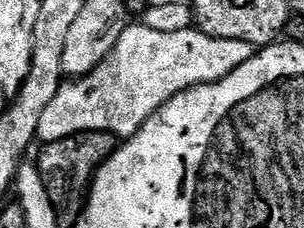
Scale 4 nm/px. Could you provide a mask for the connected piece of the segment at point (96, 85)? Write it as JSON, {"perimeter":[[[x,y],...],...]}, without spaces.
{"perimeter":[[[129,25],[114,49],[89,75],[60,84],[58,93],[38,121],[36,139],[53,143],[80,131],[108,131],[117,137],[138,133],[147,119],[178,93],[229,75],[250,61],[254,49],[246,41],[210,37],[195,29],[160,33],[143,25]]]}

